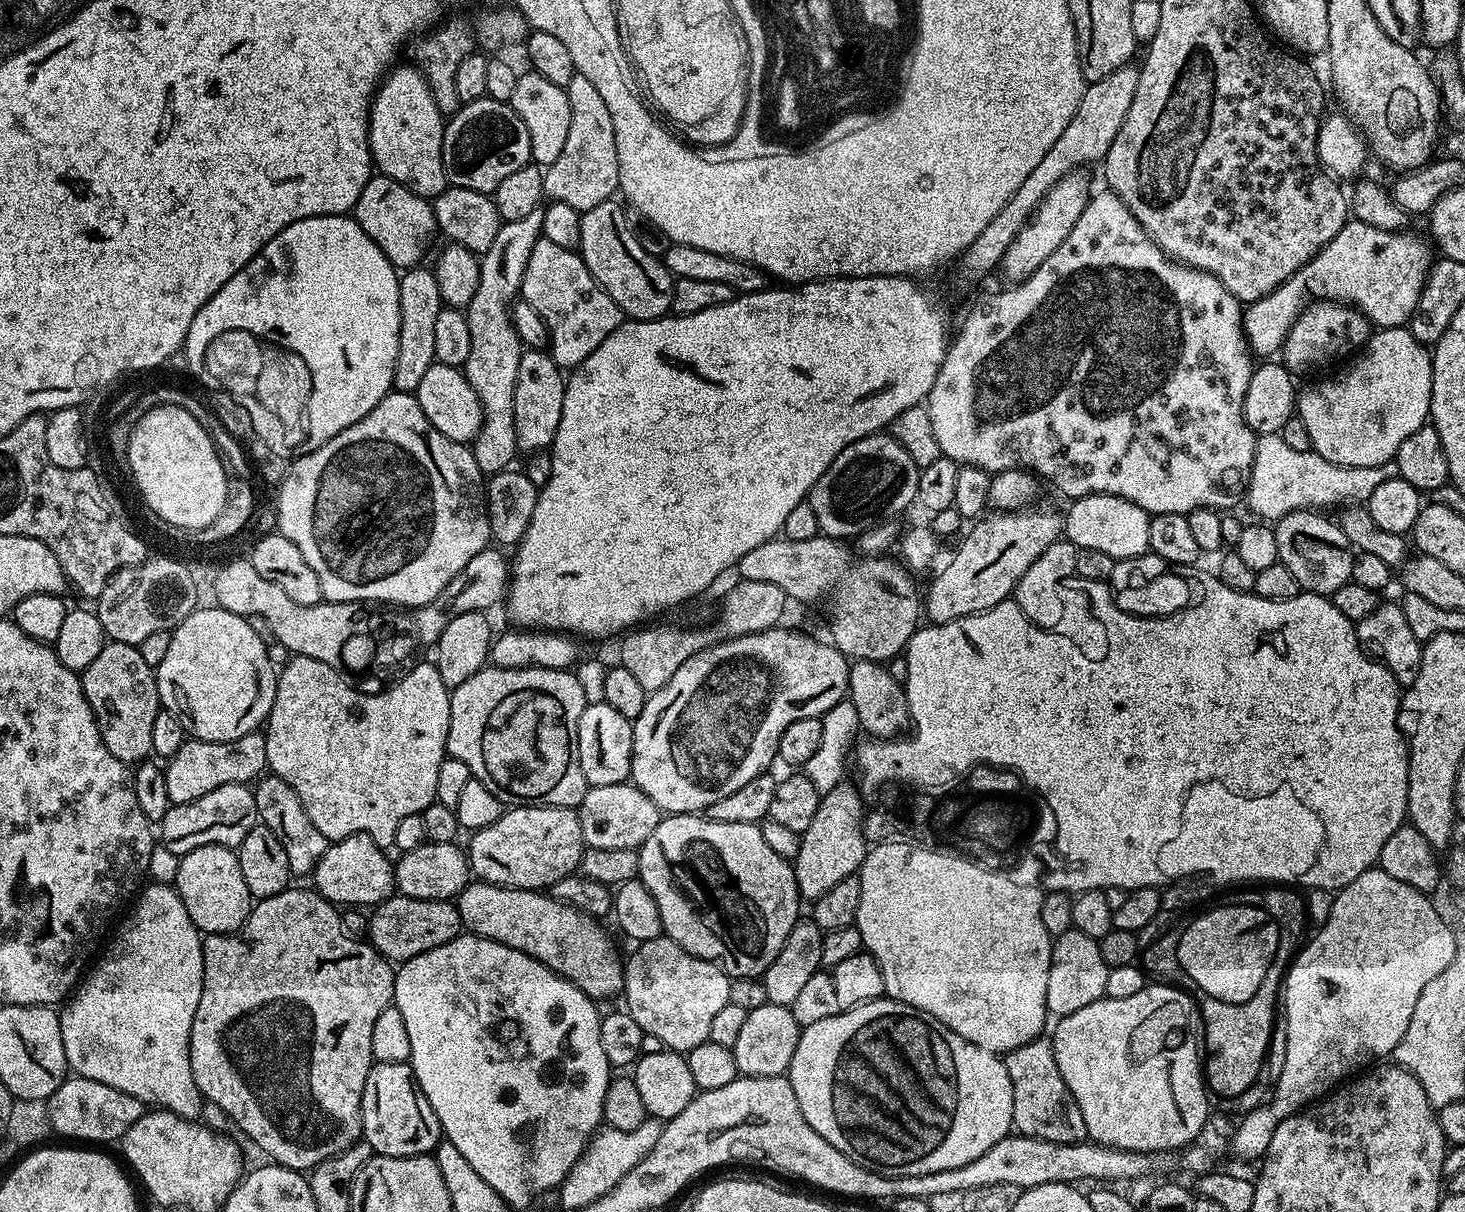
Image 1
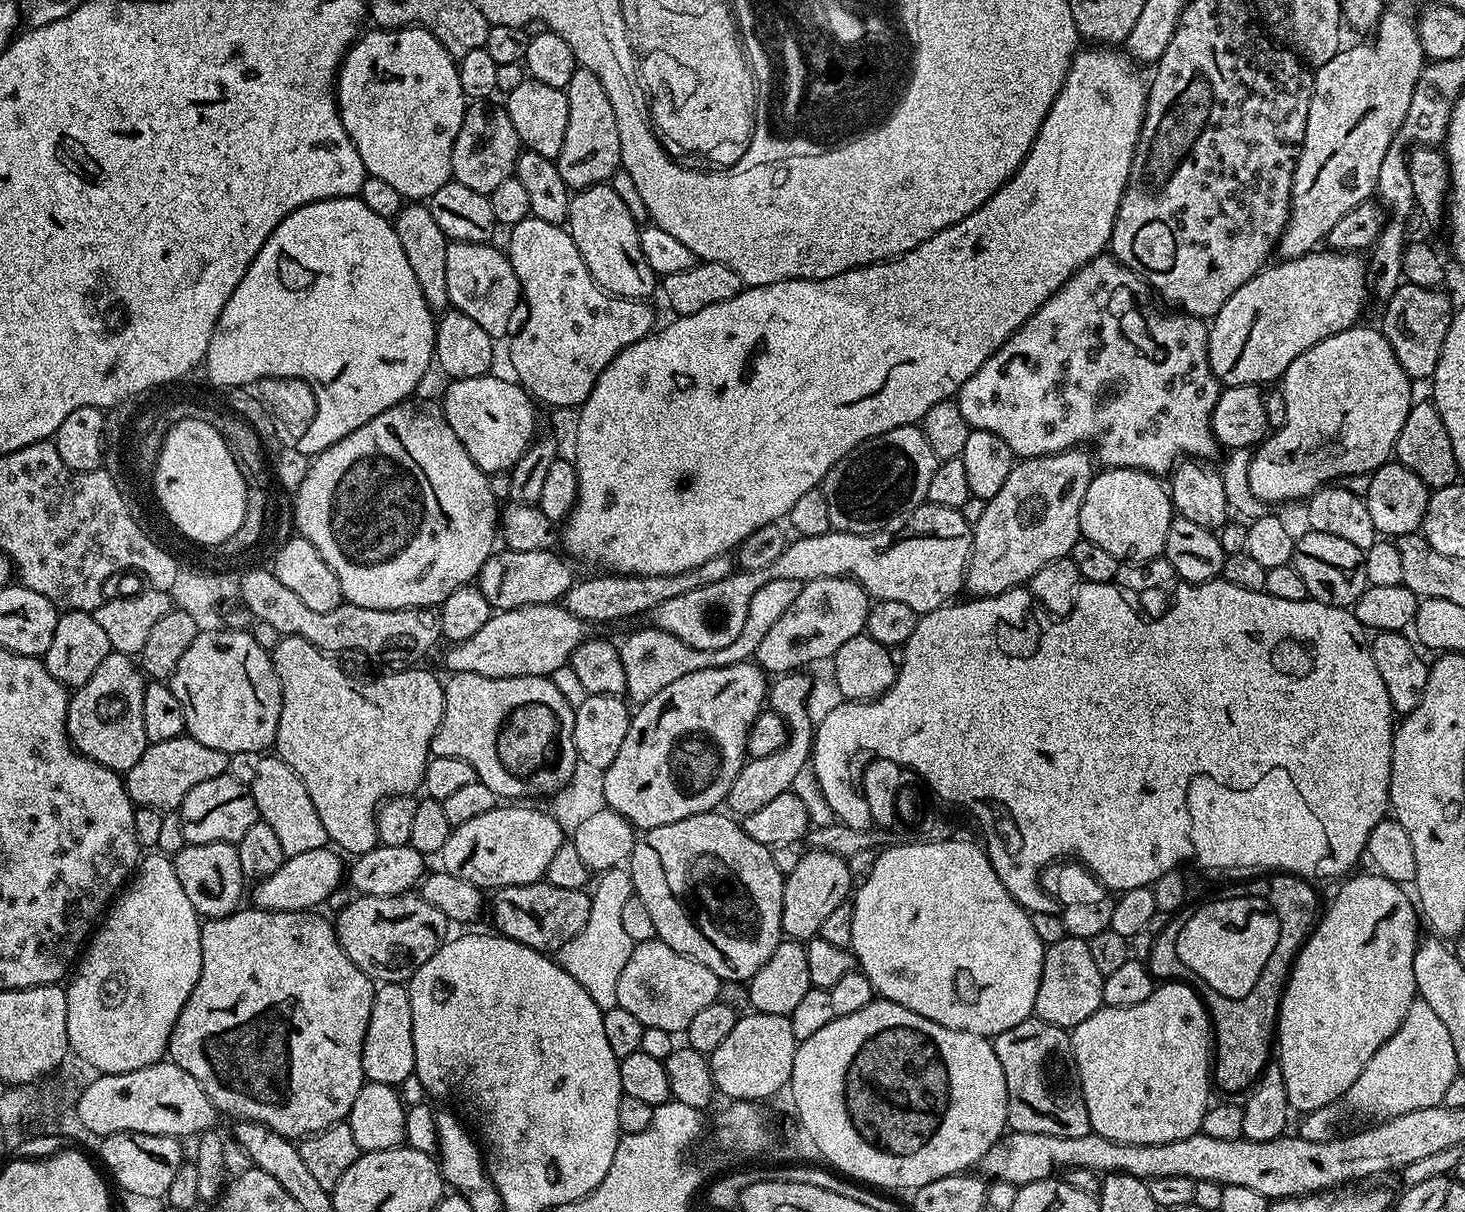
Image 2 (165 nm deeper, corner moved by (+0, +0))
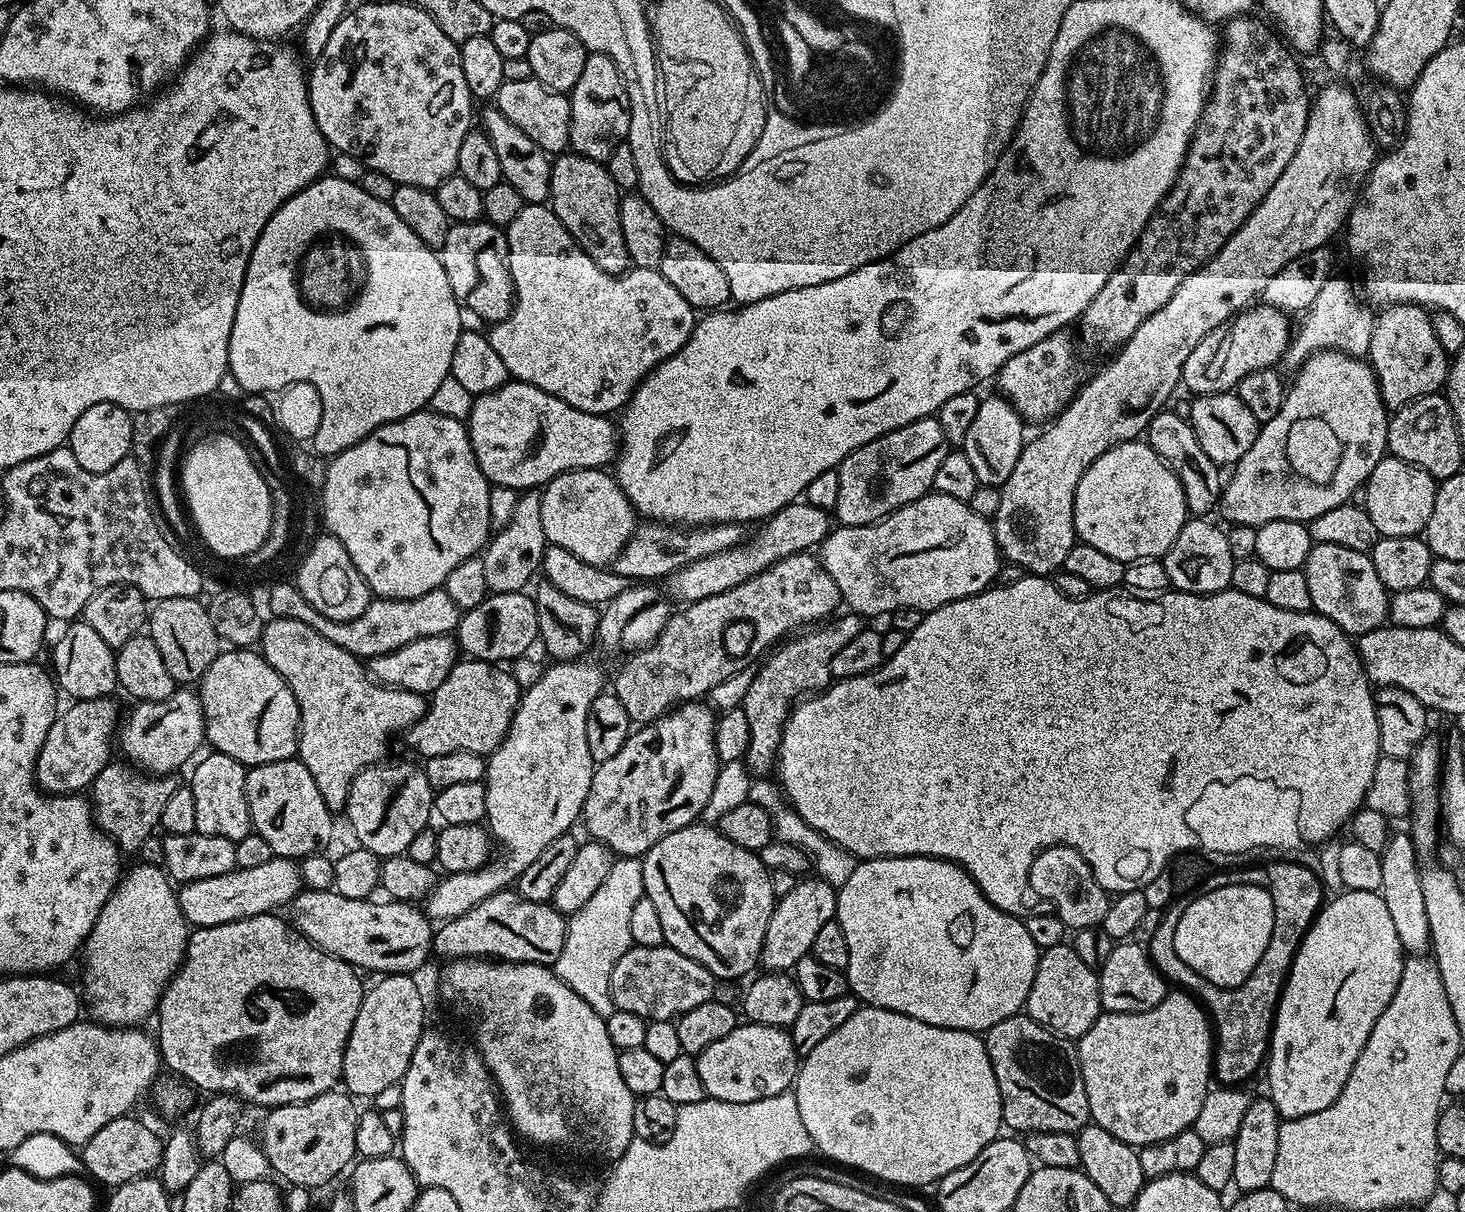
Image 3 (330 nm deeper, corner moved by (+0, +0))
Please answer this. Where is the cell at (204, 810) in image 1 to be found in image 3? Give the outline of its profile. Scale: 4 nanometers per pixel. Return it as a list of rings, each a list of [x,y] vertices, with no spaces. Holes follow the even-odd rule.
[[[212,750],[209,753],[209,756],[201,755],[195,761],[196,769],[193,770],[190,780],[190,787],[194,790],[196,831],[202,834],[218,834],[218,838],[235,841],[246,838],[253,831],[253,826],[250,806],[246,802],[245,765],[221,752]]]

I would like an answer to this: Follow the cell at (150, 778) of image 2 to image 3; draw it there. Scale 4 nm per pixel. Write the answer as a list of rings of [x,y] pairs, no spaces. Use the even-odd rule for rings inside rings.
[[[110,762],[94,778],[90,786],[90,803],[94,809],[96,823],[117,844],[121,853],[139,853],[142,842],[160,828],[160,815],[170,794],[178,787],[177,777],[172,774],[149,774],[137,770],[131,763]]]

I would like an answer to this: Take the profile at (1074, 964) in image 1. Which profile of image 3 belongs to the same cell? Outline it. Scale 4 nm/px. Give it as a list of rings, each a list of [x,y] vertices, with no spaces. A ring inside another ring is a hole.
[[[1071,943],[1043,949],[1038,970],[1034,974],[1034,986],[1030,986],[1026,1015],[1059,1036],[1076,1042],[1086,1034],[1086,1030],[1090,1030],[1090,1026],[1094,1026],[1101,1014],[1100,977],[1097,969],[1086,966],[1086,962],[1078,958]]]

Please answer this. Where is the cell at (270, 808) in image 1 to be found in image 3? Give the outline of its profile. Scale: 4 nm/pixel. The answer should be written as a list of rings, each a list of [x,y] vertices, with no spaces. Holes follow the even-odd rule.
[[[298,758],[253,764],[244,773],[252,826],[270,845],[273,857],[303,858],[324,850],[332,840],[334,813],[326,806],[310,770]]]

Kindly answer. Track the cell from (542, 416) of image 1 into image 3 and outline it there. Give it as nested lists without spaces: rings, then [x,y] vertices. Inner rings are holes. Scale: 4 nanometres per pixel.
[[[524,490],[516,497],[514,514],[504,528],[489,539],[482,552],[489,593],[523,592],[533,583],[532,575],[541,571],[546,541],[542,530],[542,502],[540,492]]]

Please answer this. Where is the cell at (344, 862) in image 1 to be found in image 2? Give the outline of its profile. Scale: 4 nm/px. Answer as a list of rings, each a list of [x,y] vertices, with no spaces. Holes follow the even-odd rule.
[[[325,846],[318,850],[306,850],[306,854],[294,854],[287,857],[274,874],[264,877],[255,885],[255,907],[265,908],[271,912],[307,912],[319,909],[328,901],[337,888],[341,887],[343,878],[346,876],[346,864],[339,860],[331,847]]]

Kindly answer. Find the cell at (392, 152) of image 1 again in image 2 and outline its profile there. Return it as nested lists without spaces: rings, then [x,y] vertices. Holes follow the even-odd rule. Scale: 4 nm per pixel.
[[[376,26],[373,28],[373,32],[365,31],[356,37],[340,64],[336,82],[336,105],[340,107],[342,126],[346,130],[346,134],[350,134],[350,138],[364,163],[364,171],[368,176],[382,178],[382,182],[394,186],[394,190],[398,190],[398,194],[402,198],[407,198],[412,202],[424,202],[427,201],[428,197],[435,194],[442,185],[452,180],[454,138],[458,138],[458,130],[462,130],[462,118],[466,107],[466,97],[462,90],[462,82],[458,82],[458,60],[457,57],[448,53],[446,46],[442,46],[442,42],[438,42],[438,38],[434,38],[434,34],[430,34],[419,26],[406,28],[381,28]]]

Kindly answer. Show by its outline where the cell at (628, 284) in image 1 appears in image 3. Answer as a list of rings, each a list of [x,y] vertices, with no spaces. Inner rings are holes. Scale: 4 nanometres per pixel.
[[[574,151],[557,155],[552,160],[550,194],[548,195],[552,213],[562,222],[562,226],[566,226],[568,233],[578,241],[582,251],[590,254],[590,258],[594,258],[594,262],[598,267],[615,276],[627,272],[630,267],[628,251],[626,250],[626,238],[622,238],[621,195],[622,189],[616,185],[614,178],[610,178],[607,167],[601,161],[580,156]]]

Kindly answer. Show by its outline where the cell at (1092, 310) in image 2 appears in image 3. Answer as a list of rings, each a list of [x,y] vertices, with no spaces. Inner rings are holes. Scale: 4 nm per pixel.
[[[1064,330],[1050,334],[1042,338],[1042,342],[1034,342],[1034,346],[1014,354],[1014,358],[1007,360],[1000,368],[999,395],[1010,401],[1016,413],[1026,422],[1048,422],[1059,416],[1081,387],[1082,379],[1076,369],[1077,345],[1068,341],[1068,334]]]

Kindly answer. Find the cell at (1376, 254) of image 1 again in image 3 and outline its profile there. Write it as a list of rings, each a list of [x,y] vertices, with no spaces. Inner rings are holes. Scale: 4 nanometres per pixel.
[[[1263,302],[1243,309],[1242,314],[1233,316],[1227,324],[1206,334],[1206,338],[1190,350],[1190,358],[1186,358],[1184,363],[1183,387],[1188,387],[1196,396],[1230,392],[1252,371],[1275,369],[1283,361],[1288,342],[1292,339],[1293,329],[1288,328],[1288,320],[1285,313]]]

